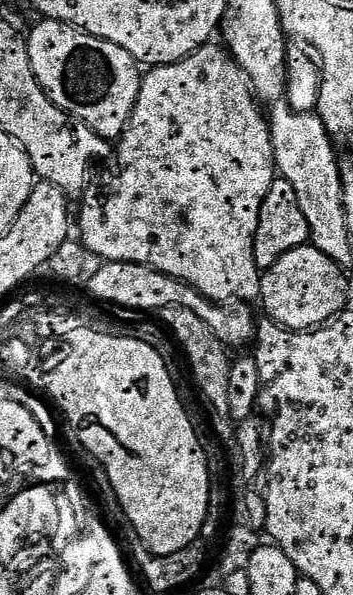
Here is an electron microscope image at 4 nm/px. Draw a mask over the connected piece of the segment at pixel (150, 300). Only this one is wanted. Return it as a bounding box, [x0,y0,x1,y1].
[132,266,256,348]

